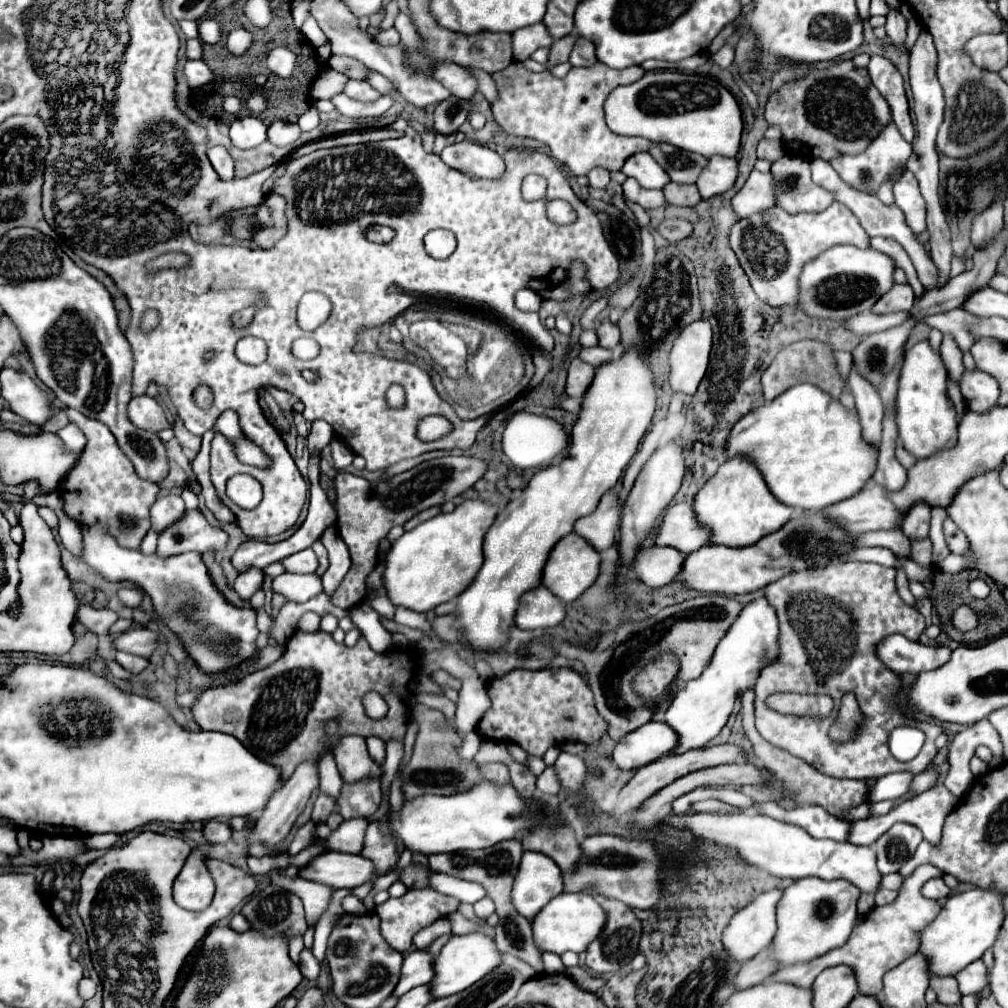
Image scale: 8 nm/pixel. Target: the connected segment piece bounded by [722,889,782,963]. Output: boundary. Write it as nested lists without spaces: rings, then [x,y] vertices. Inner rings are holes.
[[[780,889],[766,891],[766,893],[758,895],[752,903],[748,903],[744,909],[734,913],[734,917],[728,921],[728,925],[722,931],[722,947],[724,947],[724,951],[728,953],[730,959],[734,959],[738,963],[748,961],[770,945],[770,941],[774,937],[774,929],[776,929],[774,909],[776,909],[776,903],[778,903],[780,895],[782,895]]]

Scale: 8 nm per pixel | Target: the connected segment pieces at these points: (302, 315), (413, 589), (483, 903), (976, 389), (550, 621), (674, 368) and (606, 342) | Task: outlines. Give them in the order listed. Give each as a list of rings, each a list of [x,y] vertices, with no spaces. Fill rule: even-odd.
[[[308,291],[298,303],[298,325],[306,331],[320,327],[330,315],[330,299],[318,291]]]
[[[478,499],[464,501],[452,513],[440,513],[398,537],[386,553],[382,573],[390,603],[416,613],[428,613],[468,589],[482,567],[482,539],[494,517],[496,509],[492,505]]]
[[[484,897],[484,899],[480,899],[478,903],[474,903],[474,911],[476,911],[476,915],[478,915],[480,919],[488,919],[488,917],[494,913],[494,903],[492,903],[488,897]]]
[[[964,369],[960,377],[960,389],[970,411],[986,411],[996,403],[1000,395],[998,381],[982,369]]]
[[[542,585],[520,597],[514,623],[520,629],[548,629],[564,619],[564,603]]]
[[[706,319],[694,321],[686,329],[682,329],[682,333],[678,335],[678,339],[674,341],[674,347],[670,351],[670,387],[674,391],[694,395],[694,389],[698,387],[698,383],[702,381],[702,377],[706,373],[710,349],[712,349],[712,327]]]
[[[608,319],[598,325],[596,333],[598,333],[598,343],[606,349],[614,349],[620,343],[620,329],[618,329],[618,325],[610,323]]]

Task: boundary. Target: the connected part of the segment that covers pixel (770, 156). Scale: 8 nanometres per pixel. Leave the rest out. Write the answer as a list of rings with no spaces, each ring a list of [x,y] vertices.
[[[762,139],[758,143],[758,157],[762,157],[762,159],[776,161],[784,153],[786,153],[786,149],[784,149],[784,143],[780,139]]]

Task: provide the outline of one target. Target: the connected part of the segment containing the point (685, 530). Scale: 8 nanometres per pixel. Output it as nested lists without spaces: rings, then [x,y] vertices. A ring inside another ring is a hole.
[[[676,503],[666,509],[662,525],[654,537],[654,545],[674,547],[680,553],[688,555],[694,549],[700,549],[708,541],[708,529],[698,525],[692,505]]]

